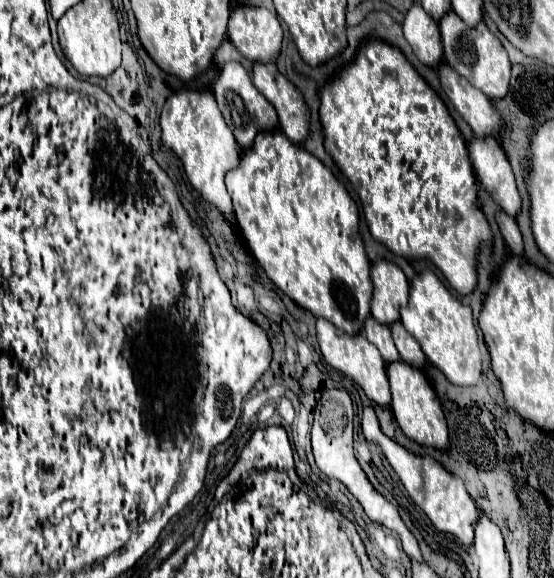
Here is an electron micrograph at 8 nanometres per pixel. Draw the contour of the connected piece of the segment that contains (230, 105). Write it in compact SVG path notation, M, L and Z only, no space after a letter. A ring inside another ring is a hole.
M240 62L224 64L224 68L220 70L220 76L214 82L214 96L216 96L216 102L220 106L220 112L222 112L224 120L232 128L232 132L236 136L236 142L242 148L250 148L252 142L254 142L254 136L258 132L278 128L278 116L276 116L274 106L256 90L256 86L252 84L250 74L244 70L244 66Z

